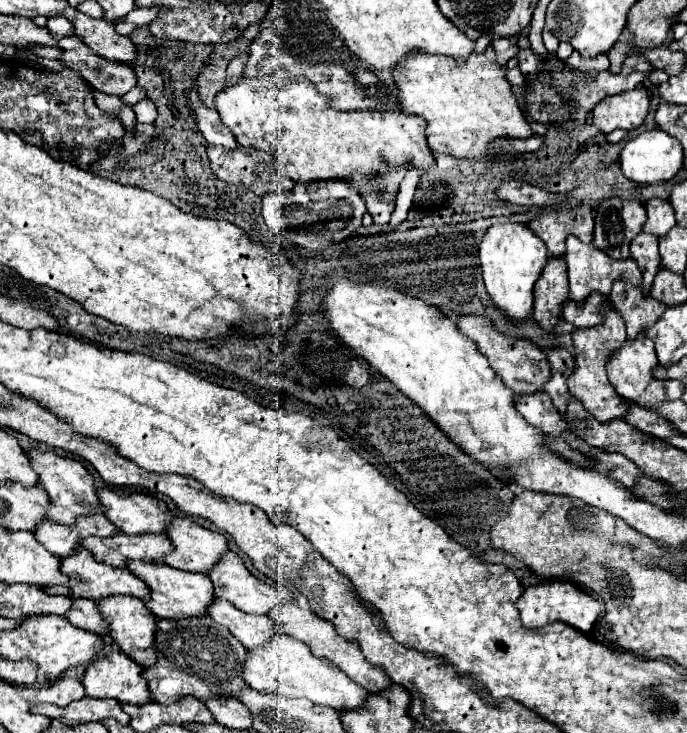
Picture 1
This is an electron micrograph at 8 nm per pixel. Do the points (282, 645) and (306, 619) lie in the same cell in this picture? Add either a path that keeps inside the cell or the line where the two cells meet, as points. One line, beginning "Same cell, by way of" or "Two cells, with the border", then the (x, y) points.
Two cells, with the border (275, 631), (285, 632), (288, 636), (293, 636), (300, 640), (301, 643), (307, 644), (309, 651), (314, 656), (320, 657), (336, 668)

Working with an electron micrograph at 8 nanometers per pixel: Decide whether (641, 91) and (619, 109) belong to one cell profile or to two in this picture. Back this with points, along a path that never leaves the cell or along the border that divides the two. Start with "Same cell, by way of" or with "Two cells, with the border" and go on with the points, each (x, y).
Same cell, by way of (630, 101)

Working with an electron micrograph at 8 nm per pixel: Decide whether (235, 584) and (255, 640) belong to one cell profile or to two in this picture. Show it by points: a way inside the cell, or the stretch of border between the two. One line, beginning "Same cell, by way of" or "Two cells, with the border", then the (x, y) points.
Two cells, with the border (215, 597), (227, 600), (230, 604), (236, 606), (238, 610), (243, 610), (248, 614), (268, 615)

